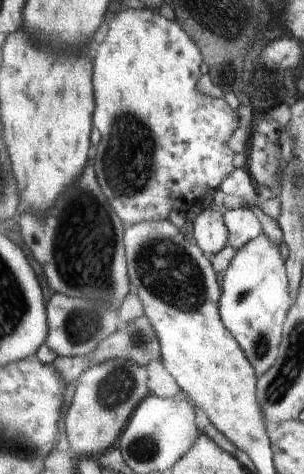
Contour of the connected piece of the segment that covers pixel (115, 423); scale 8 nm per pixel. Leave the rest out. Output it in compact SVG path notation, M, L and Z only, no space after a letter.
M106 360L81 374L66 418L68 440L78 457L97 457L100 455L98 450L106 450L118 440L126 422L129 422L142 400L148 396L146 380L146 368L131 360Z

